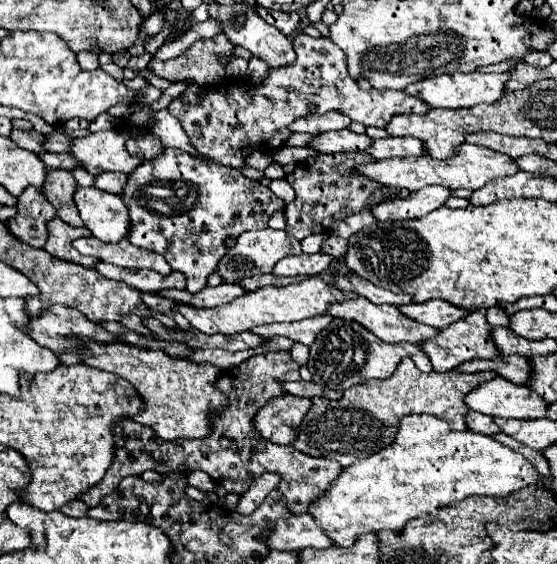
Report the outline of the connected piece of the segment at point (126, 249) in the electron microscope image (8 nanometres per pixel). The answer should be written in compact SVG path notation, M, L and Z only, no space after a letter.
M93 236L77 238L73 240L73 248L77 248L81 254L95 256L101 262L115 264L121 268L151 268L165 276L171 272L171 266L165 262L165 258L161 258L157 252L133 246L127 238L119 242L101 242Z

